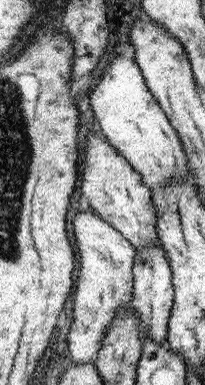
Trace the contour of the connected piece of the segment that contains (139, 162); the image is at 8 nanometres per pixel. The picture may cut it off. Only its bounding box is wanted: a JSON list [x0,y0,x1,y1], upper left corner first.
[90,56,189,190]

